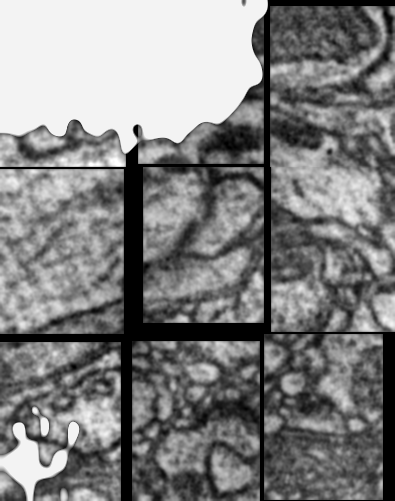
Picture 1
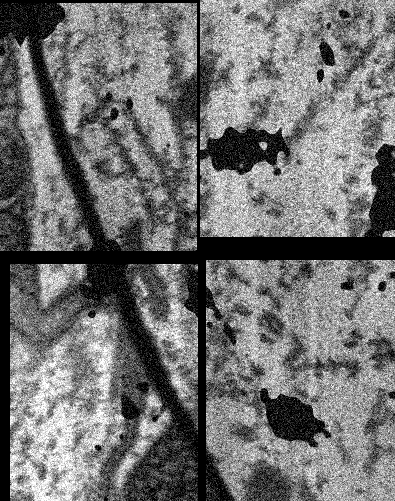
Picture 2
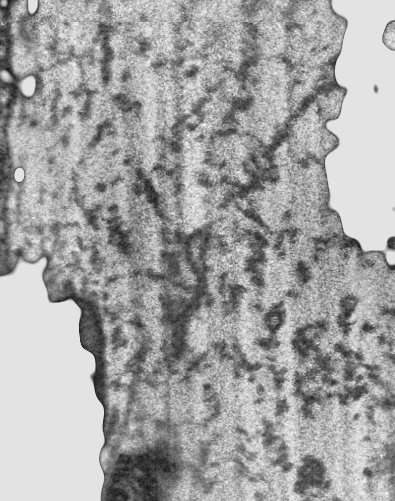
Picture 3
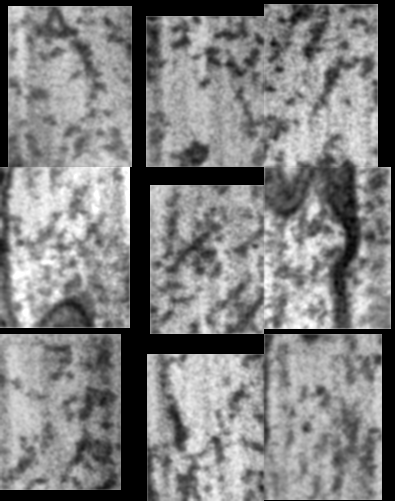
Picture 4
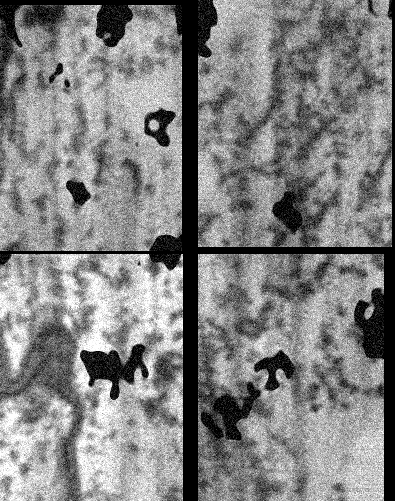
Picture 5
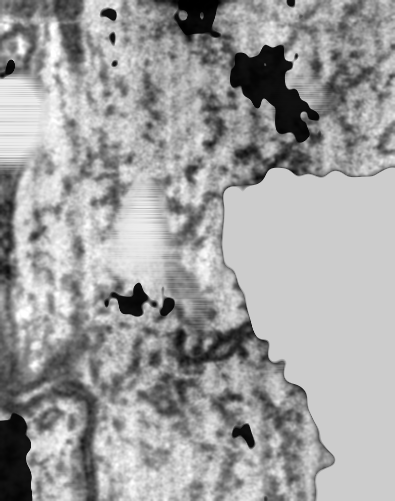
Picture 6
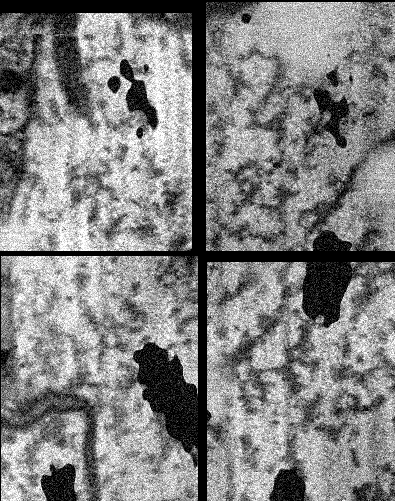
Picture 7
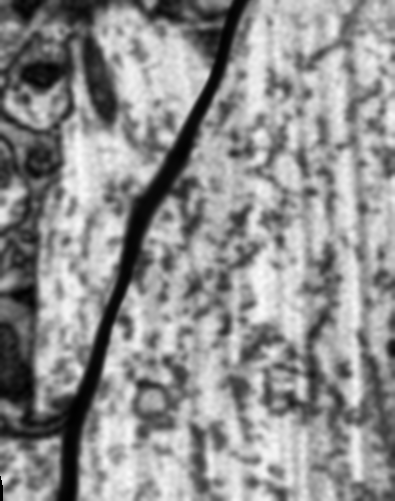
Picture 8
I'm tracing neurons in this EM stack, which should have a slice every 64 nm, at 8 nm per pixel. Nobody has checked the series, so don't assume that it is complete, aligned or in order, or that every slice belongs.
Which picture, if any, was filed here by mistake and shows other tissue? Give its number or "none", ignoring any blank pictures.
1

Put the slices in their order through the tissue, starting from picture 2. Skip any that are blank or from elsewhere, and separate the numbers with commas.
2, 3, 4, 5, 6, 7, 8

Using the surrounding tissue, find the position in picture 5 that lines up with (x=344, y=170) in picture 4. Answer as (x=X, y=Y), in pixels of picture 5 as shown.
(x=70, y=345)

